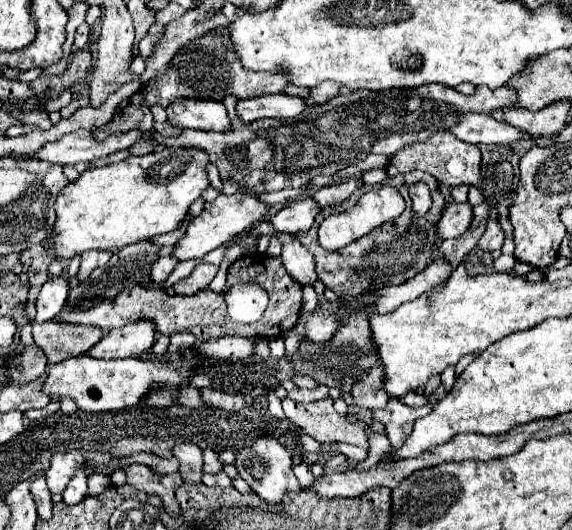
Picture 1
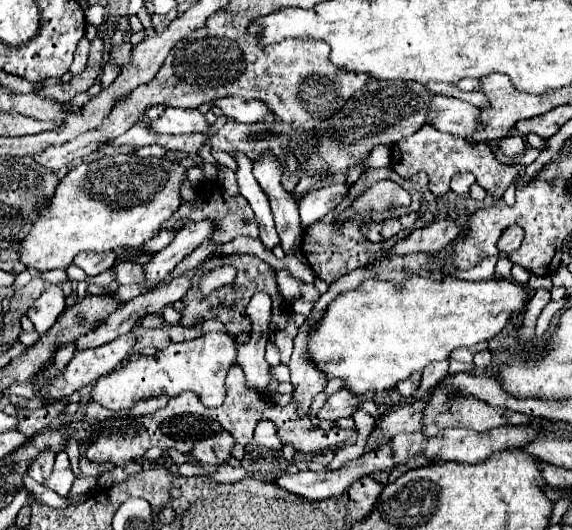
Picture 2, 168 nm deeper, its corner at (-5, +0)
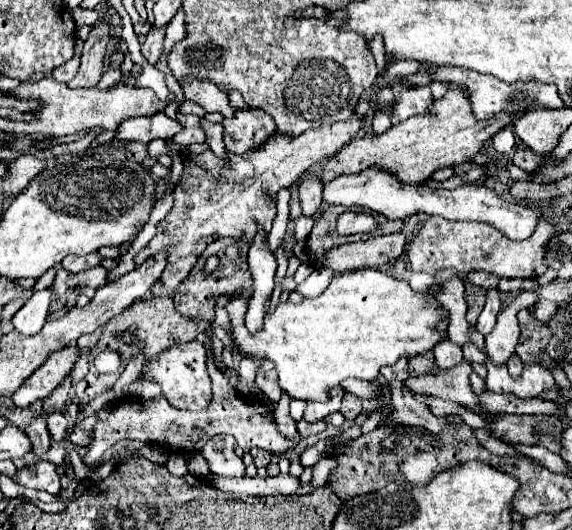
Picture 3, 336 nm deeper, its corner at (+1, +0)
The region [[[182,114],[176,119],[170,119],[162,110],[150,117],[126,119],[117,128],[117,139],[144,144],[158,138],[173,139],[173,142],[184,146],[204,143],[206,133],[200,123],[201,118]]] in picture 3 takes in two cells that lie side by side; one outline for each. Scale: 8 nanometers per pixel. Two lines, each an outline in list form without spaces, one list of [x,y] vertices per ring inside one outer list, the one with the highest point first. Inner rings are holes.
[[[162,110],[150,117],[137,117],[122,121],[117,128],[117,139],[148,144],[158,138],[173,139],[183,130],[182,123],[176,119],[170,119]]]
[[[182,115],[176,117],[179,123],[182,123],[184,130],[177,133],[173,138],[173,142],[179,143],[179,145],[188,146],[192,143],[201,144],[206,139],[206,133],[200,123],[201,118],[196,115]]]

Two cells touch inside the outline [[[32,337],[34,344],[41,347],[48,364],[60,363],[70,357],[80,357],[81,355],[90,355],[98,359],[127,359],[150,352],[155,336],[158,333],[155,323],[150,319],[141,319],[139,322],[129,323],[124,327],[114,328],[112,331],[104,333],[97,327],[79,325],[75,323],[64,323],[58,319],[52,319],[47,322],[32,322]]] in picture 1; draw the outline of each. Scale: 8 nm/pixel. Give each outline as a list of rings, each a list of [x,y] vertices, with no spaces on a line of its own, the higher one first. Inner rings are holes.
[[[56,318],[47,322],[33,321],[31,325],[34,344],[43,349],[49,365],[86,354],[105,334],[97,327],[64,323]]]
[[[141,319],[106,332],[86,355],[98,359],[138,358],[142,353],[150,352],[157,333],[154,322]]]

